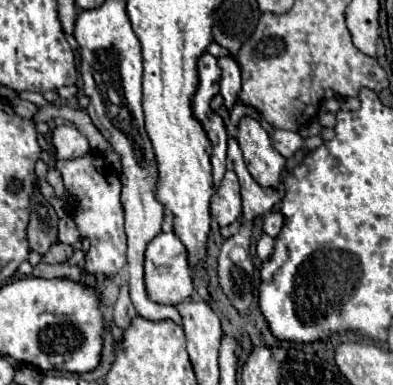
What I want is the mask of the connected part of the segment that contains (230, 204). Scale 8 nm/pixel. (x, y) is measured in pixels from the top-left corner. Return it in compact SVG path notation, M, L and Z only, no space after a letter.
M226 171L220 187L212 197L212 217L218 221L220 227L234 223L242 213L242 197L240 197L240 183L234 171Z

